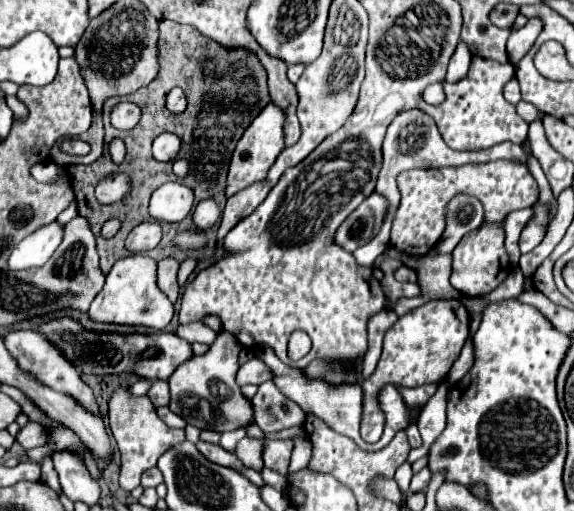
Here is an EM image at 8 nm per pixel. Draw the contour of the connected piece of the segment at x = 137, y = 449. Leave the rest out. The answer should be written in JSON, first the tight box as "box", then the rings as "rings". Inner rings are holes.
{"box":[110,390,184,492],"rings":[[[128,390],[114,392],[110,400],[110,430],[116,438],[120,456],[122,456],[122,472],[120,472],[120,486],[130,492],[136,486],[140,486],[140,476],[144,470],[154,468],[156,460],[168,450],[168,446],[174,446],[176,442],[184,440],[184,428],[170,428],[166,426],[154,410],[154,404],[148,396],[132,396]]]}

